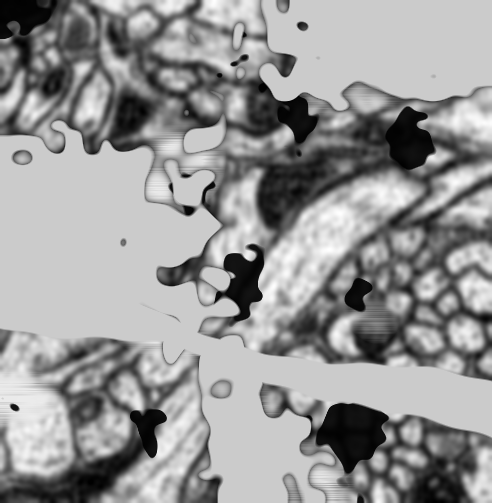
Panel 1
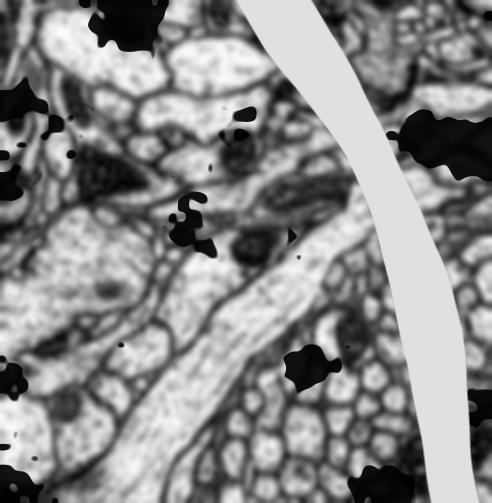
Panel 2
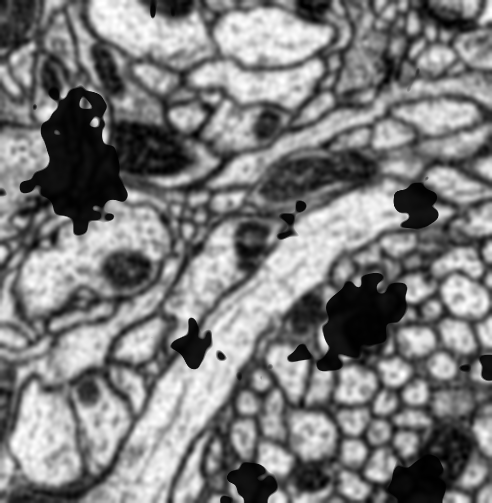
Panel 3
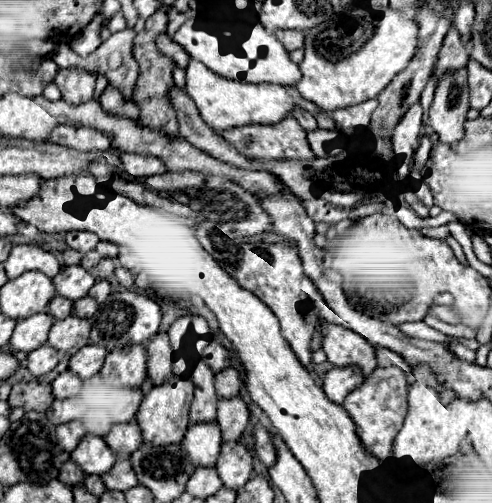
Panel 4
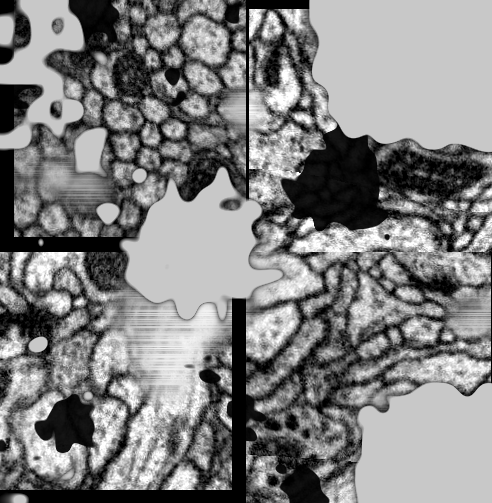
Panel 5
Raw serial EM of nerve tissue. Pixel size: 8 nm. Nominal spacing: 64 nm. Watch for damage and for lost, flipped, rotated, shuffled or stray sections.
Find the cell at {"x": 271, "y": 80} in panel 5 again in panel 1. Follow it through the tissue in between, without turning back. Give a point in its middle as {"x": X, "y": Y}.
{"x": 44, "y": 98}

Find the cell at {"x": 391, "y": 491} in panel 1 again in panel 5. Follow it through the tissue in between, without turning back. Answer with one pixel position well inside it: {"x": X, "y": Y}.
{"x": 150, "y": 192}

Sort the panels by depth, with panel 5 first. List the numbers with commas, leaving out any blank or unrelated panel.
5, 4, 3, 2, 1

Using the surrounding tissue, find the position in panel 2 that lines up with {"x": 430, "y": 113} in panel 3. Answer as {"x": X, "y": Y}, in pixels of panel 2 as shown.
{"x": 457, "y": 99}

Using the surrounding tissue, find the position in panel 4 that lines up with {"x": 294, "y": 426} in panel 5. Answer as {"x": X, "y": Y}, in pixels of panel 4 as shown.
{"x": 190, "y": 186}

